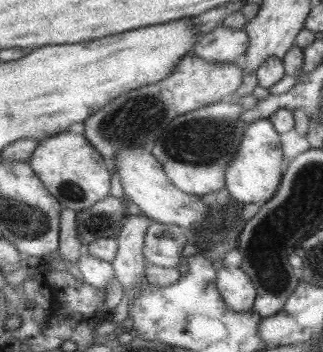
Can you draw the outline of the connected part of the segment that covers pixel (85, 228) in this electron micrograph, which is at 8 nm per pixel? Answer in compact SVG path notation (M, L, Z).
M115 194L79 214L80 236L86 249L98 239L119 237L130 216L126 198Z

